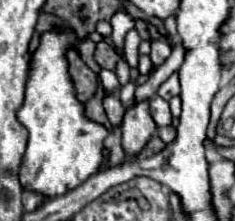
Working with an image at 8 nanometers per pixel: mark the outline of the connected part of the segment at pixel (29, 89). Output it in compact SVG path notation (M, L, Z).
M72 29L70 33L66 33L66 37L58 37L58 33L46 33L46 37L42 37L42 45L32 57L34 61L26 83L26 99L22 109L18 111L18 121L28 131L28 147L22 157L24 161L20 161L18 165L18 181L24 191L34 191L46 199L66 195L68 191L80 187L88 177L100 171L104 161L102 143L108 137L108 131L84 117L84 105L74 97L74 87L70 85L70 75L66 73L66 59L62 57L62 53L66 53L66 45L74 45L74 39L76 35Z

